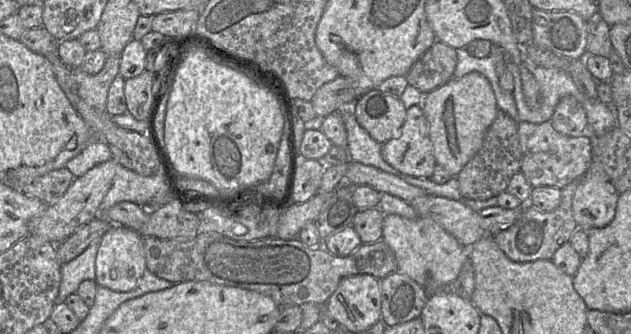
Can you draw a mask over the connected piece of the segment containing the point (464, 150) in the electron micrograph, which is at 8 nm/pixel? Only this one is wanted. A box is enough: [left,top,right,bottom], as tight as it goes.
[421,72,498,177]

